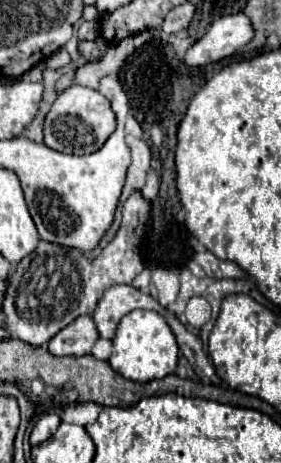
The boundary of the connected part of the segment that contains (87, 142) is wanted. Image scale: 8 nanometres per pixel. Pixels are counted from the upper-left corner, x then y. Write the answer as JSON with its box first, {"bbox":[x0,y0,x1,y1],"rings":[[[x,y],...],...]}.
{"bbox":[43,85,117,155],"rings":[[[71,85],[63,93],[59,93],[55,103],[51,105],[43,123],[43,135],[45,135],[45,145],[55,151],[71,155],[87,155],[101,149],[101,145],[109,139],[115,127],[117,127],[115,113],[107,97],[103,97],[95,89]]]}

